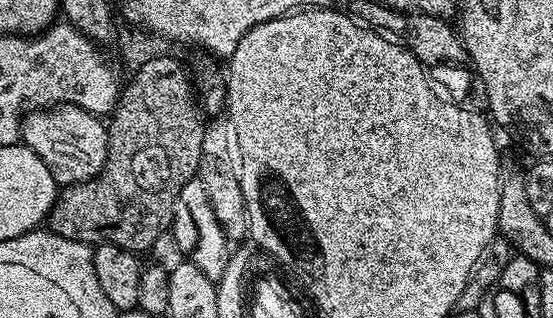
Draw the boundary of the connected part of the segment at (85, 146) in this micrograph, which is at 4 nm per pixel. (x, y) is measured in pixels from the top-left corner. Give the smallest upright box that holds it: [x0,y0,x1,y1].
[22,104,108,187]

